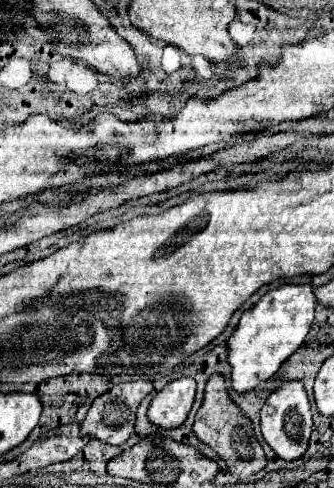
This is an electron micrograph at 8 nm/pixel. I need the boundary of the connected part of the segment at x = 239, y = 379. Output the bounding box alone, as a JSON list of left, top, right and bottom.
[228,283,314,393]

